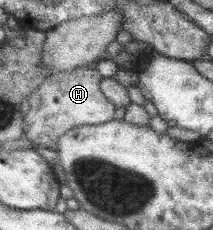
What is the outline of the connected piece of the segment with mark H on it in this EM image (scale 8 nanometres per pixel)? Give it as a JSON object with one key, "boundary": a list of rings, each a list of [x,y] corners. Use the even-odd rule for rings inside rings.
{"boundary":[[[90,64],[48,76],[28,97],[31,108],[23,118],[26,127],[23,137],[54,150],[58,147],[60,136],[68,130],[100,125],[114,119],[117,105],[100,90],[101,83],[102,76],[97,69],[90,68]]]}

